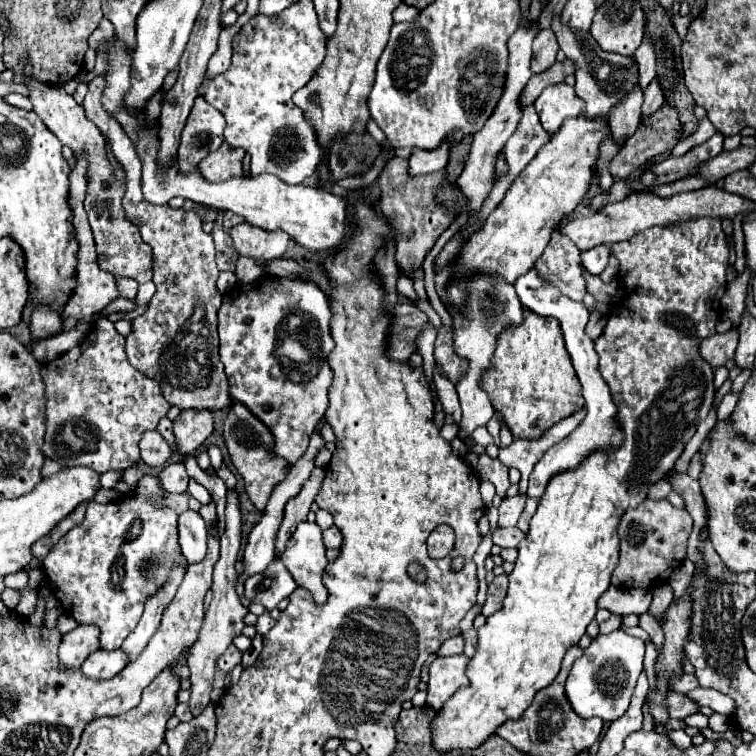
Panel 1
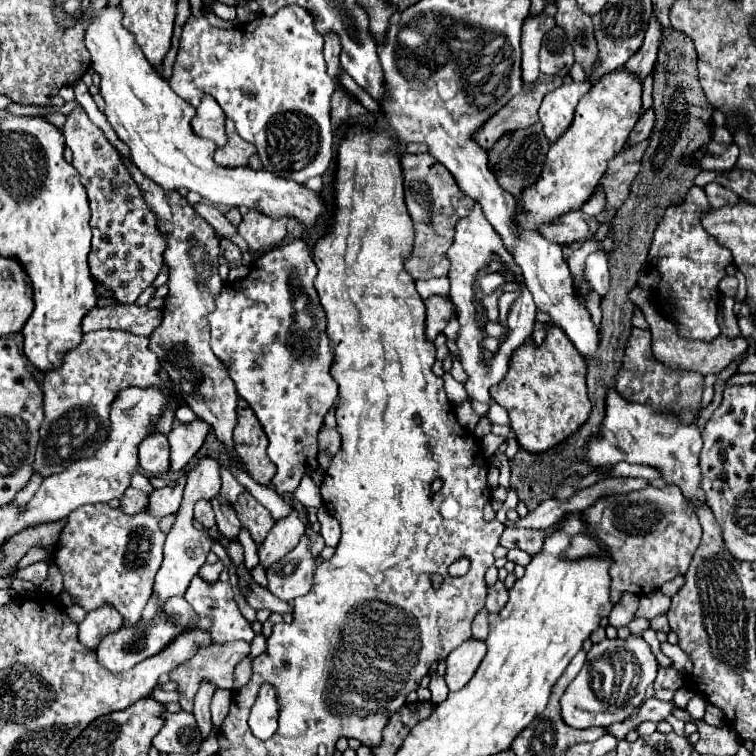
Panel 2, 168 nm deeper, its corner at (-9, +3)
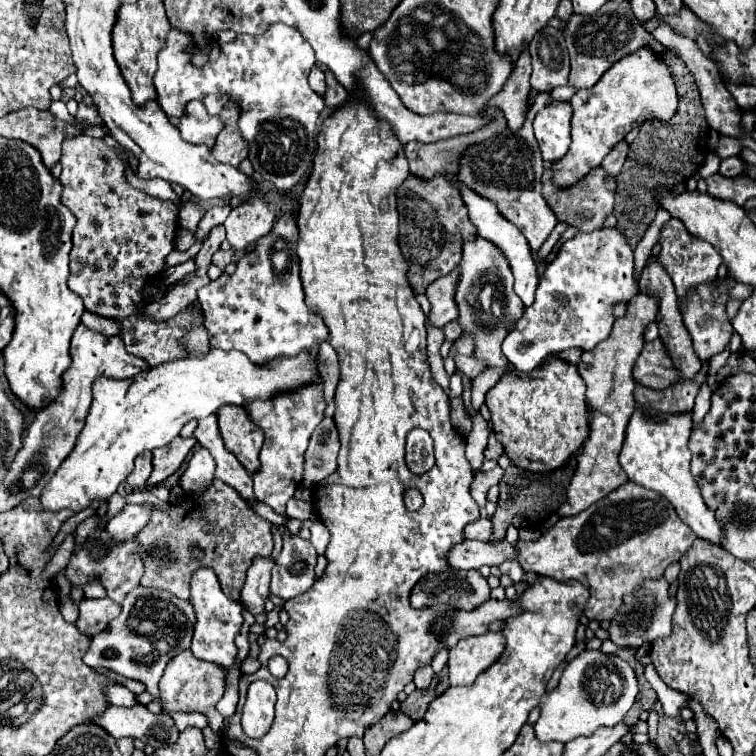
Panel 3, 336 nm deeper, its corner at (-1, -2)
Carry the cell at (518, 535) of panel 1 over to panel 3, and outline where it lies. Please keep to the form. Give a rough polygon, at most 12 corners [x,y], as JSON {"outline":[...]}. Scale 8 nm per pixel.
{"outline":[[627,481],[537,541],[465,541],[455,569],[517,561],[581,581],[609,621],[695,533]]}

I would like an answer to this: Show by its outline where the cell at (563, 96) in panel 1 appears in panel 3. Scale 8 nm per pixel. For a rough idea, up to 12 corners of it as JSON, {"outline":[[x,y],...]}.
{"outline":[[553,101],[535,115],[543,161],[567,153],[571,105]]}

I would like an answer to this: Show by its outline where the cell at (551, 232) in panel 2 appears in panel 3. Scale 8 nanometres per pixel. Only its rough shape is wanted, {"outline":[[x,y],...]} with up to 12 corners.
{"outline":[[531,119],[467,149],[459,179],[537,253],[557,225]]}

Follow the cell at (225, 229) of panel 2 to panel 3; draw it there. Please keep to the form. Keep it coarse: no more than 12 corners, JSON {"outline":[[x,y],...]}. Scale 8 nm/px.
{"outline":[[129,163],[125,177],[131,187],[157,197],[161,201],[181,205],[175,195],[165,181],[139,181]]}

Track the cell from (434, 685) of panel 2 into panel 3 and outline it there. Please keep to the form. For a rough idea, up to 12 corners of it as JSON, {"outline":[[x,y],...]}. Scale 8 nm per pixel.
{"outline":[[423,667],[415,673],[417,689],[427,689],[433,669]]}

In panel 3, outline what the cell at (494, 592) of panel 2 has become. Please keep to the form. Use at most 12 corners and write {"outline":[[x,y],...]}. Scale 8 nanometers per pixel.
{"outline":[[479,569],[429,573],[411,591],[421,609],[473,611],[491,589]]}

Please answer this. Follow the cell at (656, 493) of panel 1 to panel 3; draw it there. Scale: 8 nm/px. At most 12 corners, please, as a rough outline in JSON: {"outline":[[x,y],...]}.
{"outline":[[491,519],[467,525],[467,539],[487,541],[493,535]]}

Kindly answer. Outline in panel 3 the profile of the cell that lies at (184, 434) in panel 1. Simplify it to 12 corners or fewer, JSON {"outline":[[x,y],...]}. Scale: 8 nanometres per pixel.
{"outline":[[175,437],[153,451],[149,485],[173,475],[197,443]]}

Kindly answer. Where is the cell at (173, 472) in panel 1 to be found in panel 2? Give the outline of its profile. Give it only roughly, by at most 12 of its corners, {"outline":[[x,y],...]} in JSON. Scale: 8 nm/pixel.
{"outline":[[185,480],[153,490],[147,514],[163,518],[181,504]]}

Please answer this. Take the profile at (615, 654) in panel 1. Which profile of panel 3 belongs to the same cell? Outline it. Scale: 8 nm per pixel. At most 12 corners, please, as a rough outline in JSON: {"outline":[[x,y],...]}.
{"outline":[[585,649],[545,695],[535,733],[567,743],[617,725],[639,683]]}

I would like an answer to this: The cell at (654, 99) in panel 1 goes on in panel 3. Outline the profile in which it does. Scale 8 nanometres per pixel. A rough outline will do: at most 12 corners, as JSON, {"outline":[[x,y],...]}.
{"outline":[[627,141],[615,145],[603,159],[603,167],[609,175],[621,171],[627,155]]}

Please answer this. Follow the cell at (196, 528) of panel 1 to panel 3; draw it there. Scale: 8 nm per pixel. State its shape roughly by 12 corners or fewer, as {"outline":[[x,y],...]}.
{"outline":[[213,569],[191,575],[191,651],[229,671],[243,625]]}

